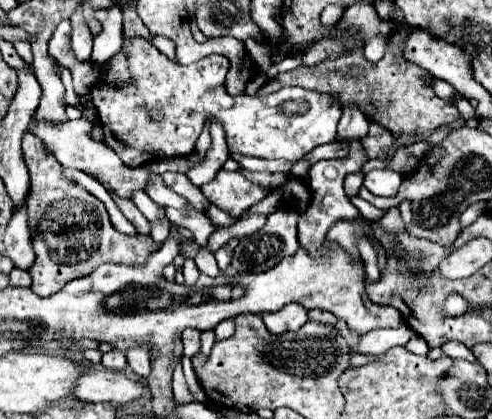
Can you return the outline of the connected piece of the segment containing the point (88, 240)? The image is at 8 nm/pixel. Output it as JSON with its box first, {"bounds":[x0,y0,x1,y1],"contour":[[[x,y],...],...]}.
{"bounds":[23,132,161,296],"contour":[[[27,132],[23,136],[23,156],[31,174],[31,196],[29,196],[29,226],[33,230],[33,248],[35,248],[35,264],[29,268],[29,274],[33,278],[31,290],[37,296],[51,296],[55,292],[59,292],[67,282],[81,278],[89,272],[93,272],[97,266],[105,264],[105,262],[115,262],[115,264],[145,264],[147,256],[151,252],[157,252],[161,248],[161,244],[153,242],[153,238],[149,236],[135,236],[129,238],[121,232],[117,232],[109,220],[109,214],[105,210],[105,204],[101,200],[97,200],[95,196],[91,196],[87,190],[83,190],[79,184],[75,184],[73,180],[63,176],[63,166],[55,160],[55,156],[51,156],[51,152],[47,152],[47,148],[43,148],[43,144],[39,144],[37,136],[31,136],[31,132]]]}

